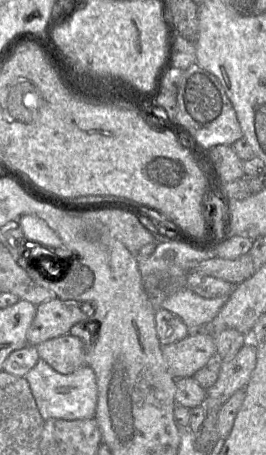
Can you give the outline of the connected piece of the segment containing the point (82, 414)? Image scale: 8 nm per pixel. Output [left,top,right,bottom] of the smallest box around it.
[25,359,97,420]

